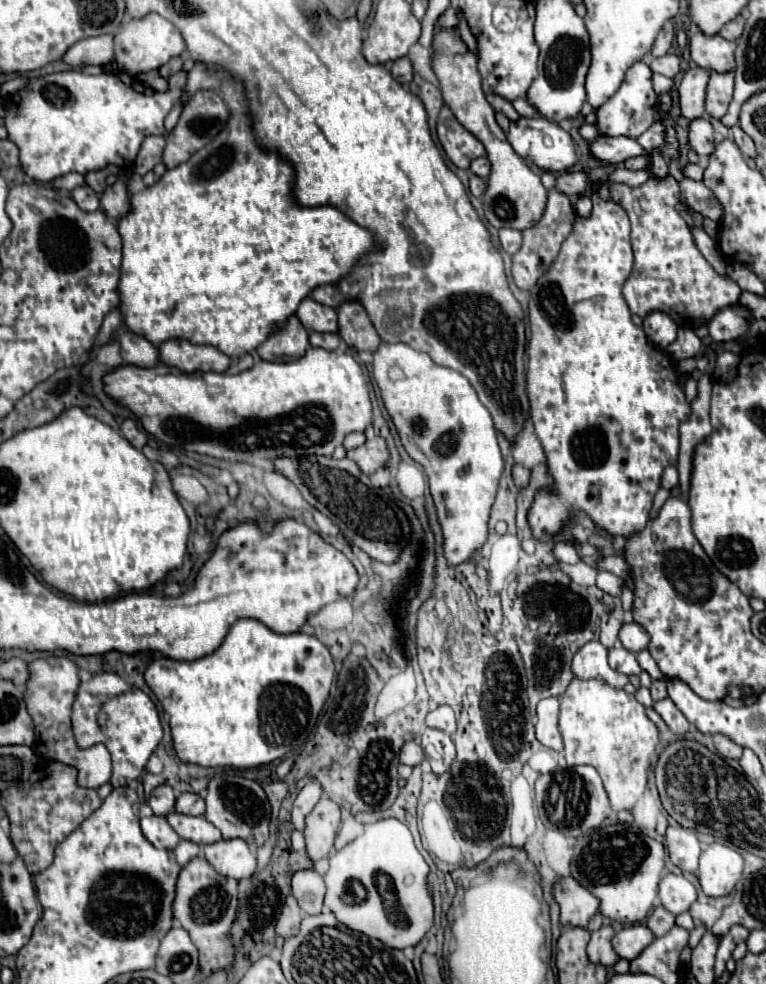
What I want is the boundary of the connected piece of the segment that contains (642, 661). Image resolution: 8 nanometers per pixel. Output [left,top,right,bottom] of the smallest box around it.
[637,650,665,680]

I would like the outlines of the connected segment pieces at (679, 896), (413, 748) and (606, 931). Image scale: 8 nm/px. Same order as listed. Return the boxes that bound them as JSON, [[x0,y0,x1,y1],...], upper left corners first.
[[659,872,697,916],[401,740,423,766],[587,924,619,968]]

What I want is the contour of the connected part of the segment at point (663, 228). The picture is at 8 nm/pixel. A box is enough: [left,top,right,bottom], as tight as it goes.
[611,176,741,328]

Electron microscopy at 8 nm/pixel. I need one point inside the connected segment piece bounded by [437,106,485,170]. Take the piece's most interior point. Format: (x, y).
(461, 147)

